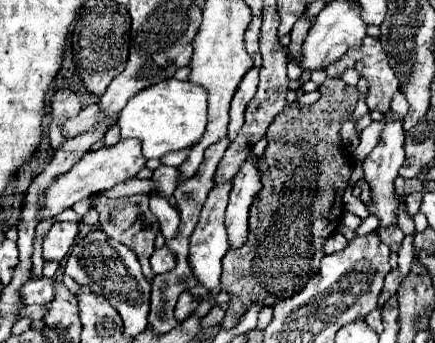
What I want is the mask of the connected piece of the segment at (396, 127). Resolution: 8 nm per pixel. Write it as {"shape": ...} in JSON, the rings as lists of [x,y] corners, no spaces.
{"shape":[[[395,119],[395,121],[387,121],[383,131],[381,131],[381,139],[377,143],[377,147],[369,153],[369,157],[361,163],[363,171],[365,171],[365,179],[371,185],[371,193],[373,193],[373,205],[369,207],[369,211],[373,215],[377,215],[381,219],[381,225],[391,225],[395,223],[395,211],[399,201],[395,199],[395,187],[393,187],[393,179],[397,177],[399,167],[405,161],[405,151],[403,151],[403,141],[405,141],[405,131],[403,131],[403,119]]]}

